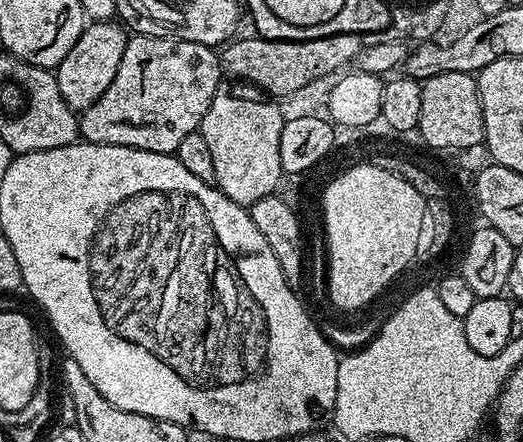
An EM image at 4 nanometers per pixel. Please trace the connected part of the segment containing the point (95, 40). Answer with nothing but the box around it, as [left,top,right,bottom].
[56,20,127,113]

